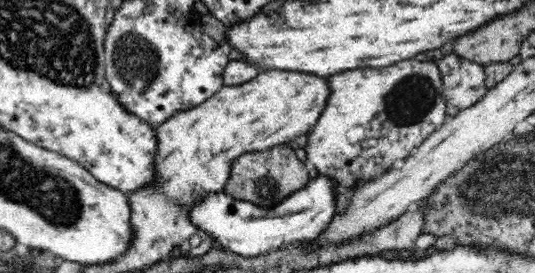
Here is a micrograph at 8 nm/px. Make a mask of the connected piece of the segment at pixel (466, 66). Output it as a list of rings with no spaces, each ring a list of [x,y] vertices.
[[[453,51],[442,55],[435,63],[443,77],[445,108],[449,119],[453,118],[459,111],[472,107],[489,90],[484,84],[484,79],[486,79],[484,65],[464,59]]]

